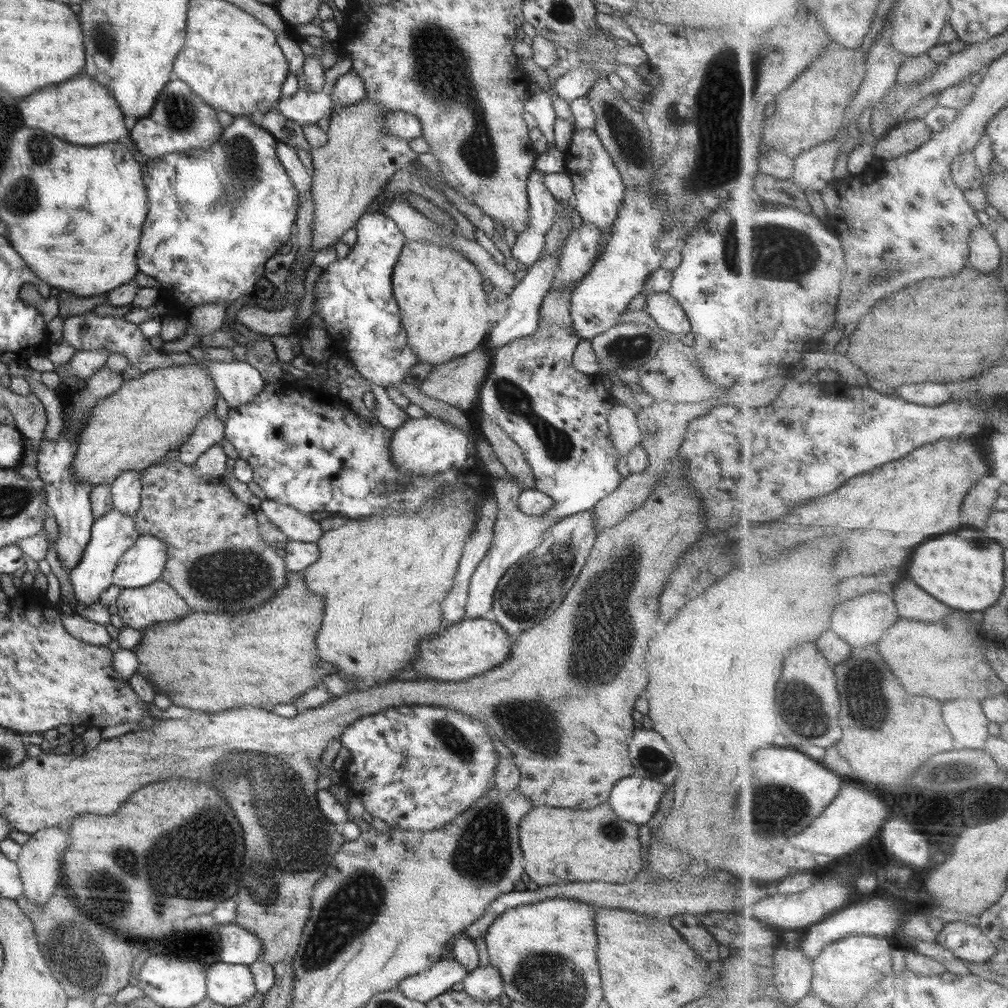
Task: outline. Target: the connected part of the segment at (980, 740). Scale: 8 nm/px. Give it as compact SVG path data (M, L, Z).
M976 698L946 701L946 722L954 736L966 744L966 748L986 750L990 734L990 719L983 702Z

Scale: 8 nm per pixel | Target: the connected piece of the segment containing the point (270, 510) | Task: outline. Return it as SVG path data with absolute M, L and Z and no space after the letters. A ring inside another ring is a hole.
M262 500L260 510L270 523L276 525L284 533L289 541L316 543L324 534L320 522L276 500Z

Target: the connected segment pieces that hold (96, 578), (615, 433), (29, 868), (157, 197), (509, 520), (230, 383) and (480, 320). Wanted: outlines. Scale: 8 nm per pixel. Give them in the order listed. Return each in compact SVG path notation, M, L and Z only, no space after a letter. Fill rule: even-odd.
M112 508L102 518L96 518L90 530L90 543L82 552L80 562L69 571L68 576L74 588L75 598L82 606L98 603L100 594L113 584L114 569L120 562L120 557L131 547L135 547L139 532L133 516L128 516L122 510Z
M615 401L610 409L606 422L610 426L614 448L625 458L641 443L641 432L636 422L637 416L633 408Z
M51 827L34 832L29 840L22 845L20 856L15 860L20 870L20 881L23 885L23 895L36 906L44 906L54 895L61 883L62 855L68 847L69 834L58 827Z
M248 115L235 116L232 124L223 127L222 135L216 143L206 149L194 149L190 152L170 153L164 157L156 159L146 158L146 163L142 164L142 178L146 184L146 194L148 194L148 215L142 228L142 236L137 252L137 265L139 271L159 283L159 301L172 313L182 313L188 315L190 311L203 305L232 305L234 301L247 296L250 297L256 292L258 282L265 277L265 264L278 254L278 250L286 244L290 244L292 238L292 226L297 221L298 191L288 176L288 171L284 169L276 154L276 145L279 140L274 138L270 132L264 130L262 126L254 124Z
M495 477L490 478L489 484L490 492L498 501L498 516L496 516L496 522L494 522L494 541L492 546L486 552L484 560L474 570L474 574L470 576L468 600L466 602L466 616L468 616L468 619L480 618L480 616L484 616L488 610L492 609L499 580L512 565L518 564L522 557L533 552L539 546L540 541L542 541L542 533L546 529L562 519L550 520L550 518L544 518L544 516L524 514L520 506L518 506L518 496L520 496L522 488L518 487L514 482Z
M204 361L204 370L230 408L249 404L262 392L264 382L258 370L246 361Z
M407 240L398 263L394 265L391 283L393 296L399 307L402 327L410 347L414 348L418 356L418 363L426 362L432 367L438 366L448 360L455 361L458 357L484 344L490 334L493 315L487 305L487 294L482 288L483 280L476 266L469 262L462 252L436 242Z

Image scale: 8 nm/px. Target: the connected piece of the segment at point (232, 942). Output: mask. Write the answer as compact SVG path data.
M232 924L218 925L220 934L220 960L226 964L244 964L249 966L260 960L262 944L258 936L250 934L246 928Z

